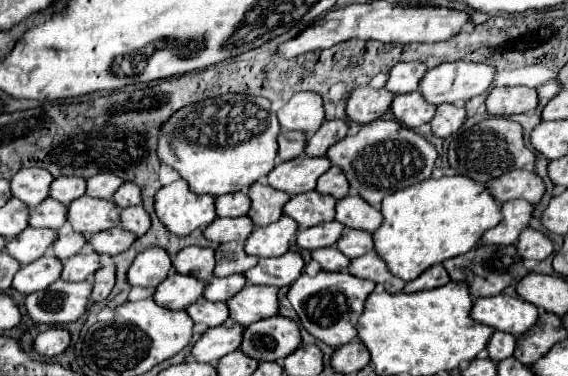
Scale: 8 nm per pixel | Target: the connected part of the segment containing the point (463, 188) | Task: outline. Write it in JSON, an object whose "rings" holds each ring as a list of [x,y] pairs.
{"rings":[[[469,177],[425,179],[383,199],[381,213],[385,219],[373,233],[375,251],[387,261],[393,275],[413,281],[427,267],[473,249],[483,231],[495,227],[503,219],[499,209],[501,203],[491,197],[487,185],[479,185]]]}

